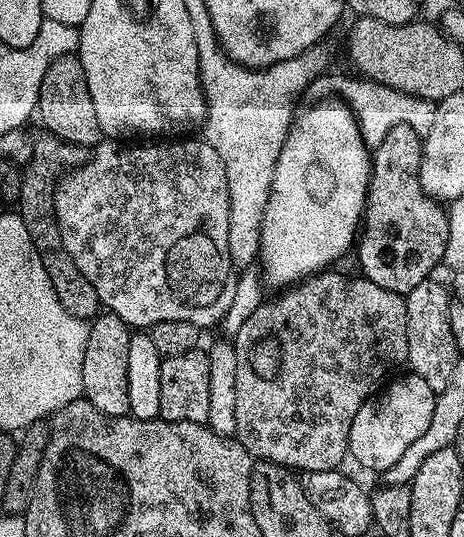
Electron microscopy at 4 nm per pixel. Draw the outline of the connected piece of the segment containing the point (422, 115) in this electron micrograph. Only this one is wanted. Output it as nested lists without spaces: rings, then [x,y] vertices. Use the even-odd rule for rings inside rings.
[[[323,73],[308,85],[306,94],[311,101],[323,101],[329,96],[338,95],[351,107],[363,134],[363,140],[370,148],[375,148],[385,139],[386,134],[396,126],[406,126],[414,130],[421,138],[428,135],[437,116],[436,105],[428,98],[416,97],[413,94],[402,93],[372,79],[358,76],[350,78],[342,74]],[[338,92],[339,94],[334,94]]]

